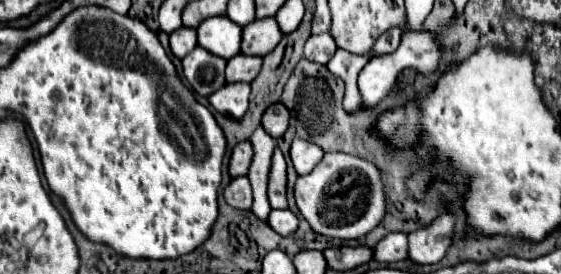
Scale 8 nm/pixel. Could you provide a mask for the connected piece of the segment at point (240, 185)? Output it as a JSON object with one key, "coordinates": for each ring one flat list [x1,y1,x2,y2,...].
{"coordinates":[[247,176,233,178,231,184,223,190,223,198,227,204,231,204,237,210,249,210,253,196,251,196,251,184,249,184]]}

